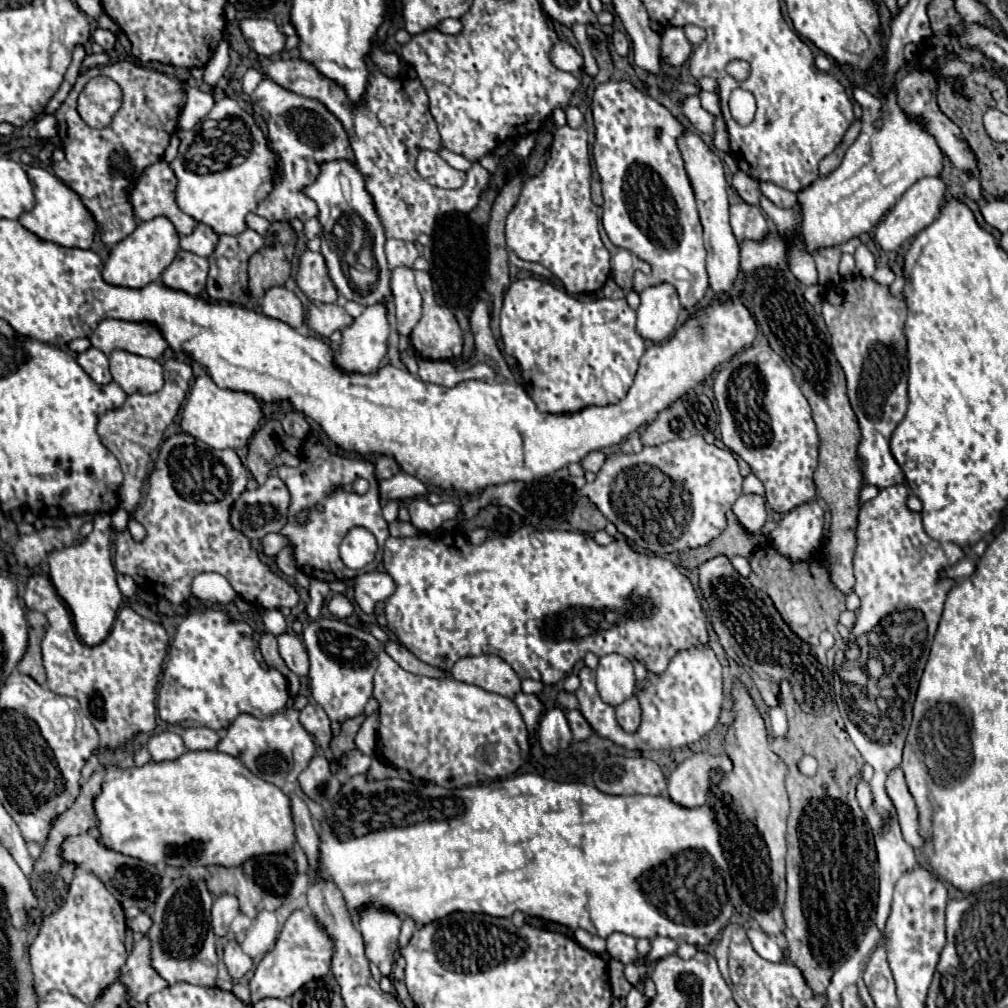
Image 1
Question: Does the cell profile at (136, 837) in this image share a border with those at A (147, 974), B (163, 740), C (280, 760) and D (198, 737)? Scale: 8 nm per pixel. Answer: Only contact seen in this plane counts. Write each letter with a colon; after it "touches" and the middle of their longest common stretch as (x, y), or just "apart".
A: apart
B: touches (168, 760)
C: touches (249, 769)
D: touches (201, 750)

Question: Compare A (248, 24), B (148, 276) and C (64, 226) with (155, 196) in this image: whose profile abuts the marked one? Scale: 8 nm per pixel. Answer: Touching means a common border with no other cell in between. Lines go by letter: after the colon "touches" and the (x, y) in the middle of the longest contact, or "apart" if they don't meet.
A: apart
B: touches (165, 218)
C: apart

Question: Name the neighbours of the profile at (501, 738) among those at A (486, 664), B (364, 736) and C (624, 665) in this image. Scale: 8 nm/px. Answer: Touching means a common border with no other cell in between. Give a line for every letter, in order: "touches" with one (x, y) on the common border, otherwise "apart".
A: touches (479, 686)
B: touches (375, 733)
C: apart

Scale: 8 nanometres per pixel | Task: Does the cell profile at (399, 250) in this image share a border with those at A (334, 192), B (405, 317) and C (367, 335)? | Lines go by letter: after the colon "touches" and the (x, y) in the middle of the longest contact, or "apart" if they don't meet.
A: touches (385, 255)
B: touches (402, 266)
C: apart

